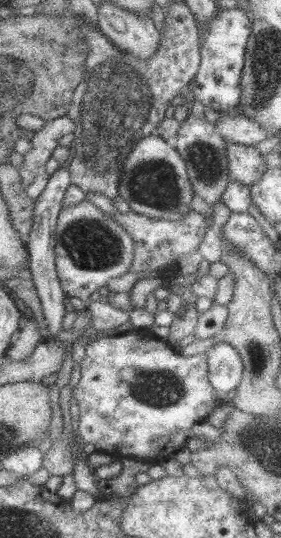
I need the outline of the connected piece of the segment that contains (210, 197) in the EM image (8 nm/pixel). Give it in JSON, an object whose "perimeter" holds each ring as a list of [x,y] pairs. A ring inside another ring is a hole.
{"perimeter":[[[193,113],[187,117],[177,137],[176,146],[188,162],[190,180],[194,182],[196,195],[199,195],[212,207],[224,203],[224,194],[232,182],[227,139],[221,134],[216,124],[210,123],[206,117],[198,117]]]}

